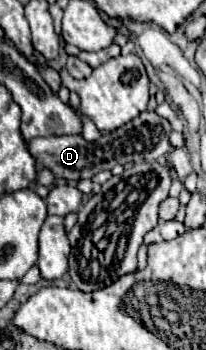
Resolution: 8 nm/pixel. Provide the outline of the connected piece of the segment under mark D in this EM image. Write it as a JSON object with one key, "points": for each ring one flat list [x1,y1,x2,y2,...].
{"points":[[143,112,129,124,135,134,127,134,127,126,121,126,109,134,103,134,97,142,87,142,83,136,45,136,31,138,27,148,35,158,37,170,51,170,57,180,77,182,81,178,93,178,101,170,111,170,115,164,127,162,155,162,171,150,169,132,171,124,165,118,159,118,155,112]]}

